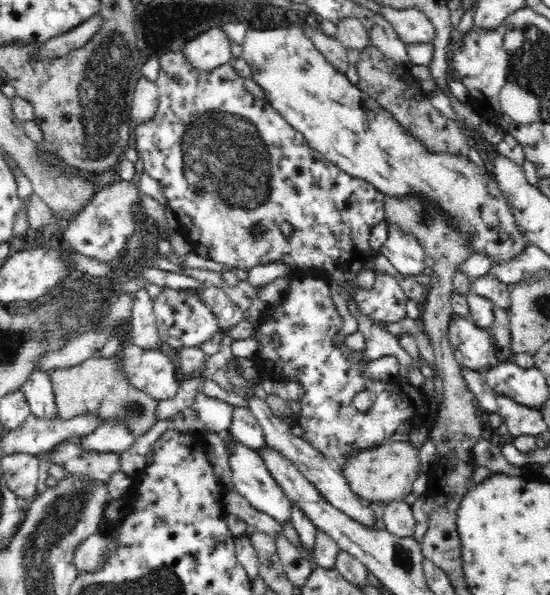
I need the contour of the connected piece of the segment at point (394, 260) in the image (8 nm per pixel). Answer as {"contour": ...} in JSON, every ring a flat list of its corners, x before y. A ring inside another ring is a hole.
{"contour":[[388,224,389,237,386,242,377,250,378,255,383,254,395,266,395,269,403,275,423,275,425,271,424,247,418,239,401,230,397,226]]}

